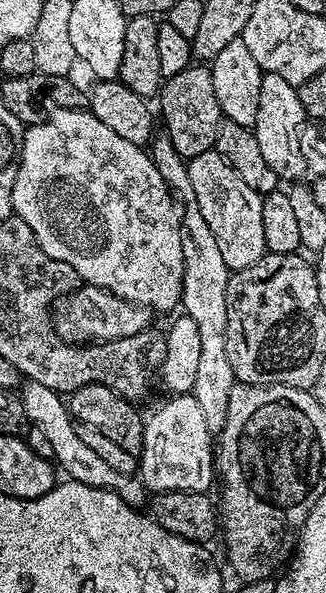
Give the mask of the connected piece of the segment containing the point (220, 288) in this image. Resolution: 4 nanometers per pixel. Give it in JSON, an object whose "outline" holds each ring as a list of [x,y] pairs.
{"outline":[[[190,199],[180,209],[180,228],[182,230],[182,254],[184,255],[184,275],[182,276],[182,299],[180,302],[185,316],[198,325],[200,331],[200,363],[196,366],[196,383],[192,395],[196,403],[200,403],[200,411],[204,411],[204,419],[208,419],[211,431],[221,430],[226,422],[228,411],[228,395],[236,384],[232,367],[228,363],[228,355],[224,347],[226,338],[226,288],[230,282],[232,270],[224,263],[224,255],[220,255],[220,247],[216,247],[216,235],[204,223],[204,215],[200,215],[200,207]]]}

